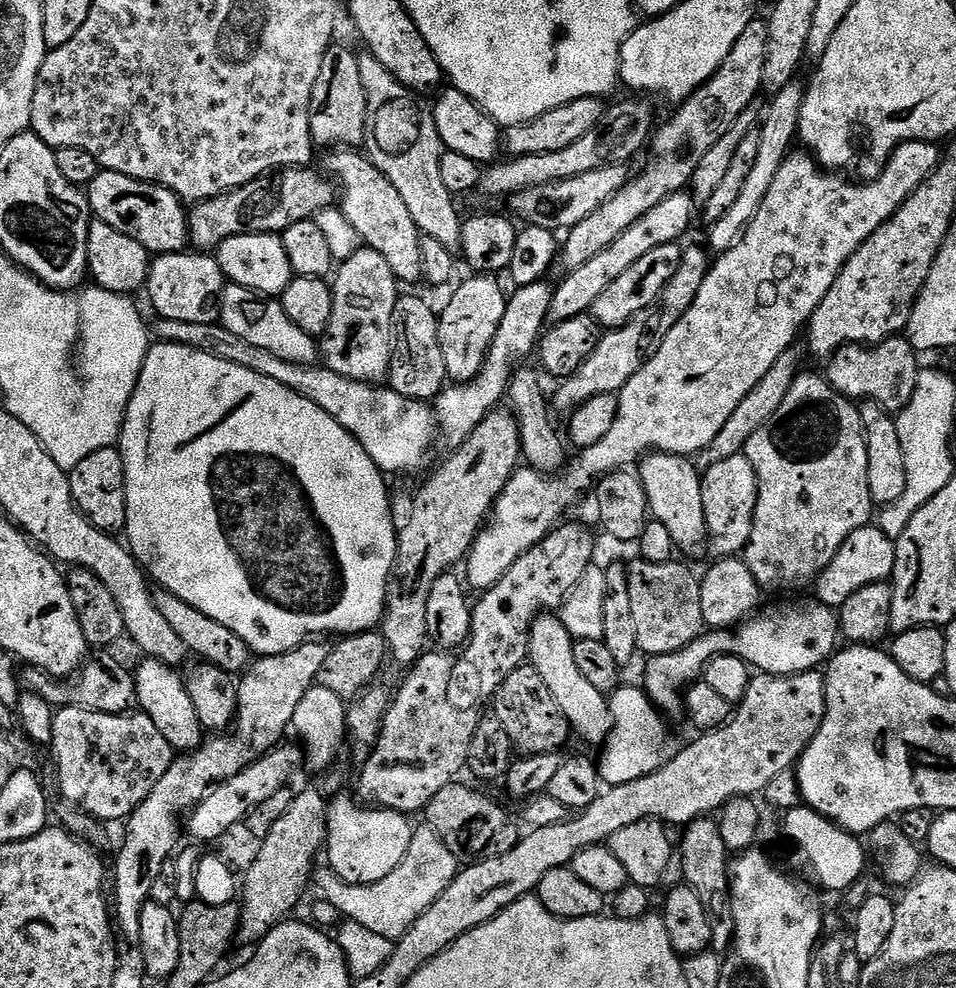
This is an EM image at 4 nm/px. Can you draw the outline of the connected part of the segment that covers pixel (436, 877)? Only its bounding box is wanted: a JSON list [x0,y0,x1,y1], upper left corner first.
[361,834,460,942]

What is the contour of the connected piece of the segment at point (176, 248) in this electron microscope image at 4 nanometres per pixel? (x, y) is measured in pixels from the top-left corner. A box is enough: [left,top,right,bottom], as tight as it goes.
[86,171,189,254]

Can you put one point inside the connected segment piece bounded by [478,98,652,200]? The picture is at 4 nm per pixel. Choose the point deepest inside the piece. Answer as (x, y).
(625, 127)

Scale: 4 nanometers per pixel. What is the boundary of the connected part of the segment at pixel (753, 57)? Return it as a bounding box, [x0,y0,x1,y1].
[558,18,767,274]

